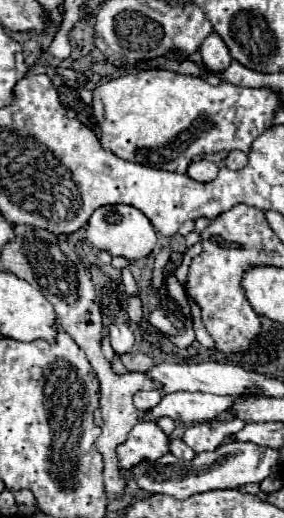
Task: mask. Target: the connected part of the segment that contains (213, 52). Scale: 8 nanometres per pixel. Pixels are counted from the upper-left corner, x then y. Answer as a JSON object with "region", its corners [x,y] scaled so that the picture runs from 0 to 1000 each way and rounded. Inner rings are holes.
{"region":[[[743,62],[715,85],[708,85],[708,112],[722,120],[722,127],[736,127],[736,135],[750,139],[778,139],[813,124],[813,104],[806,93],[792,89],[792,81],[778,77],[778,69],[764,62]]]}

